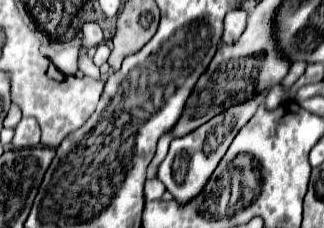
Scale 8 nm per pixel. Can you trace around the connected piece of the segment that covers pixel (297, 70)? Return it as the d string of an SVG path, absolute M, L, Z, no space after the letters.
M297 61L292 64L287 76L282 80L281 84L285 86L285 88L290 88L297 79L304 73L308 63L304 61Z

